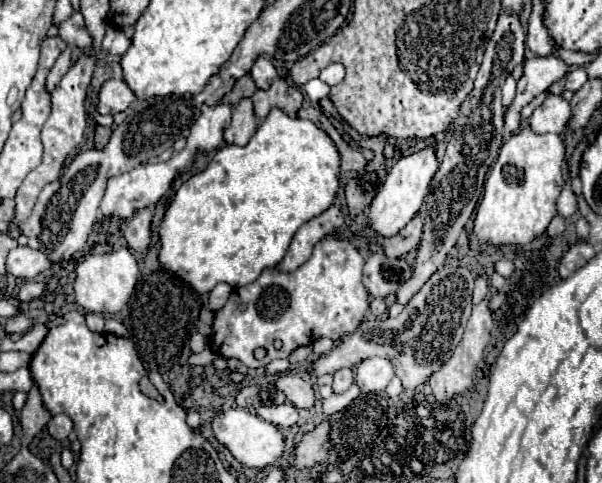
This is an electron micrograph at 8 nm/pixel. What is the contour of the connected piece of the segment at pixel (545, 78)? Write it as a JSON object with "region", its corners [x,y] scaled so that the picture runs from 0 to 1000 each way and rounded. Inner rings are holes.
{"region":[[[880,116],[870,128],[870,153],[860,166],[860,182],[857,182],[857,199],[850,207],[850,215],[841,224],[841,257],[837,269],[854,277],[864,265],[864,232],[874,215],[884,211],[887,199],[894,199],[897,190],[910,186],[917,170],[930,166],[937,153],[944,149],[944,133],[934,128],[924,116]]]}

